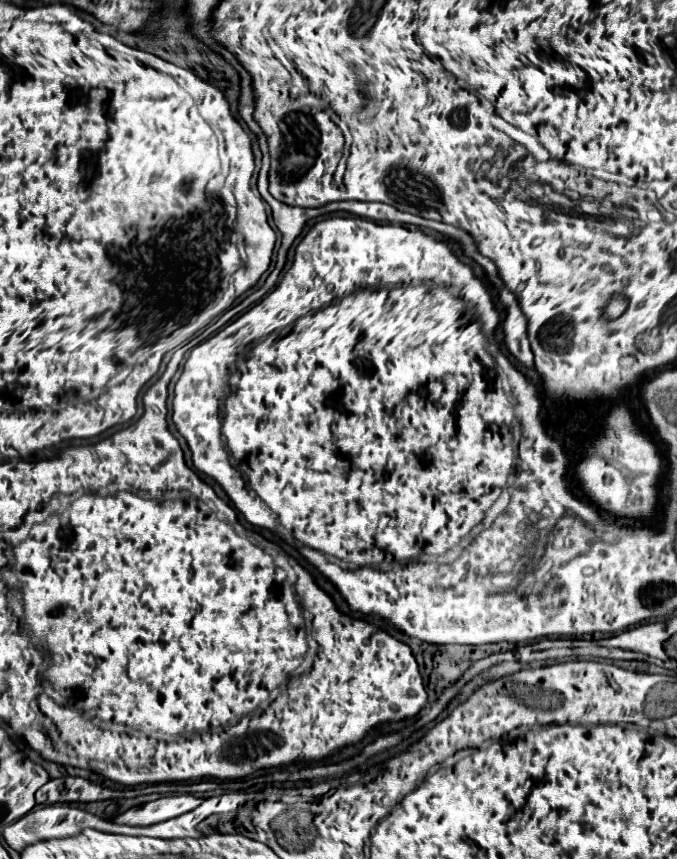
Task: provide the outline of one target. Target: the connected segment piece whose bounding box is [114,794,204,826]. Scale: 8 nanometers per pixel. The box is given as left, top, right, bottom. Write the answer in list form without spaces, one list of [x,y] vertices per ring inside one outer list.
[[[170,796],[170,798],[158,798],[154,802],[148,802],[138,808],[130,808],[124,814],[116,816],[114,820],[120,824],[132,824],[132,826],[150,826],[164,820],[178,818],[186,812],[196,810],[204,800],[196,796]]]

